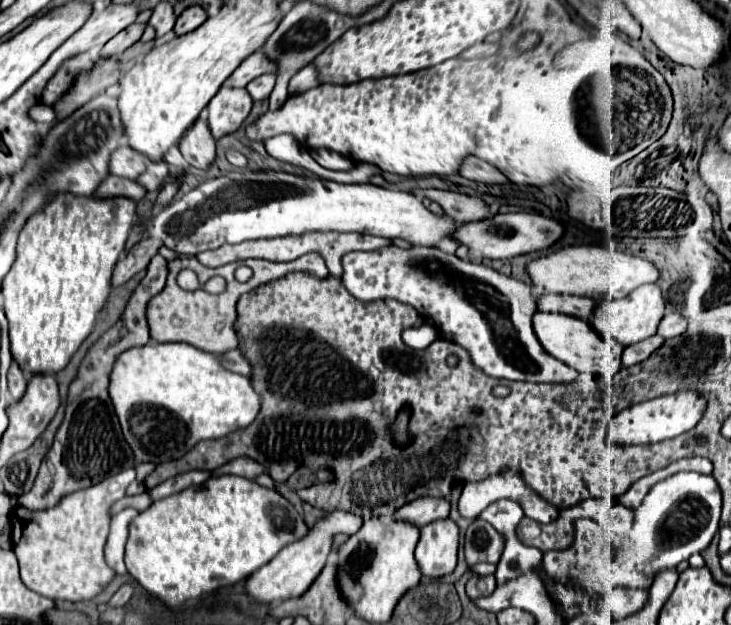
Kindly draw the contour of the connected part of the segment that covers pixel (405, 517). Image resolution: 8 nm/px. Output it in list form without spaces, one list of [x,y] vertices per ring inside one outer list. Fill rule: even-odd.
[[[418,498],[416,502],[408,502],[408,506],[402,506],[396,510],[394,520],[410,522],[416,528],[422,528],[434,520],[448,518],[450,504],[444,498]]]

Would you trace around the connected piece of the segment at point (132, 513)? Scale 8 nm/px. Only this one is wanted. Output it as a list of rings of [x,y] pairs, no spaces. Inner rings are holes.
[[[126,508],[126,510],[118,512],[112,518],[112,524],[110,524],[110,534],[108,534],[108,542],[106,542],[106,562],[120,576],[126,574],[124,546],[126,546],[126,540],[128,540],[128,526],[136,516],[138,516],[138,512],[134,508]]]

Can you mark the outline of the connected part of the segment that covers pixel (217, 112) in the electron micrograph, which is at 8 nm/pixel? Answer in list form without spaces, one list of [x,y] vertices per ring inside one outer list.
[[[230,77],[218,90],[214,100],[208,104],[208,126],[214,140],[238,130],[252,108],[250,94],[240,88],[228,88],[228,80]]]

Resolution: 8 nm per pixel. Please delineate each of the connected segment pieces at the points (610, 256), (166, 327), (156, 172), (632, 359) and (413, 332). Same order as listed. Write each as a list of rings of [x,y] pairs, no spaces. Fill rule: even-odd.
[[[564,246],[552,254],[528,262],[526,274],[530,276],[532,284],[542,292],[574,294],[592,300],[624,298],[634,288],[658,280],[658,270],[648,260],[606,246]]]
[[[306,254],[306,256],[300,256],[292,262],[268,262],[268,260],[244,260],[246,266],[250,266],[254,270],[254,276],[240,284],[236,278],[234,278],[234,270],[238,268],[240,262],[236,264],[226,264],[226,266],[220,266],[220,268],[208,268],[204,264],[198,262],[198,258],[178,258],[178,260],[172,260],[168,262],[168,268],[170,268],[170,274],[168,274],[168,282],[164,286],[164,290],[154,296],[148,304],[148,324],[150,324],[150,336],[152,340],[156,342],[186,342],[186,344],[192,344],[204,352],[210,352],[210,354],[224,354],[228,350],[234,350],[238,348],[238,336],[236,336],[236,330],[234,330],[234,322],[238,318],[238,312],[236,312],[236,304],[238,304],[238,298],[242,298],[244,294],[250,294],[252,290],[256,290],[258,286],[264,286],[272,280],[278,280],[278,278],[284,278],[286,274],[290,272],[308,272],[308,274],[314,274],[316,278],[324,280],[328,276],[328,268],[324,264],[324,260],[318,256],[318,254]],[[184,268],[190,268],[198,274],[198,282],[200,286],[204,286],[204,282],[216,274],[224,276],[228,286],[226,286],[226,292],[224,294],[208,294],[204,292],[202,288],[194,290],[194,292],[186,292],[178,286],[176,282],[176,276],[180,270]]]
[[[166,161],[150,163],[146,171],[141,174],[137,181],[144,186],[148,192],[157,191],[169,176],[168,164]]]
[[[652,336],[652,338],[646,338],[644,342],[638,342],[634,346],[626,346],[624,348],[624,354],[622,354],[622,362],[624,362],[624,368],[626,366],[632,366],[632,364],[638,364],[642,360],[646,360],[656,348],[660,348],[664,342],[664,338],[660,336]]]
[[[422,324],[418,328],[406,328],[402,332],[402,340],[406,346],[416,348],[416,350],[424,350],[428,344],[432,344],[438,338],[438,332],[434,326],[430,324]]]

